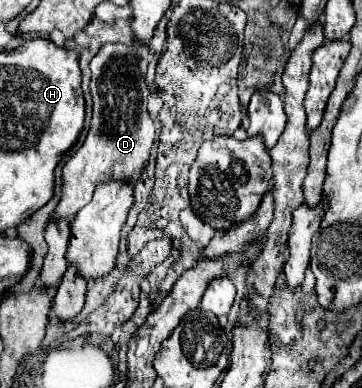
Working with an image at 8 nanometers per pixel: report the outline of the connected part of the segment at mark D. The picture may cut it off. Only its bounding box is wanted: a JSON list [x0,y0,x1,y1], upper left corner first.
[55,44,155,218]

